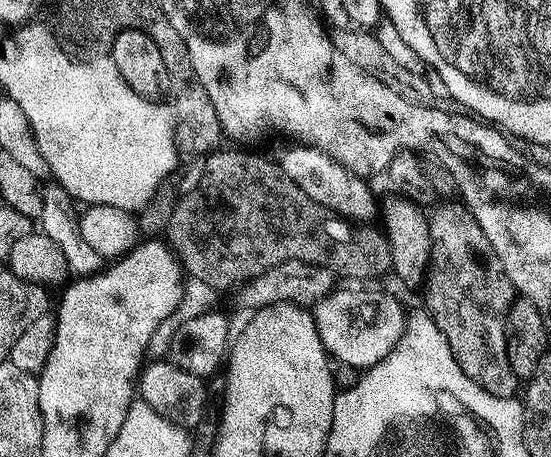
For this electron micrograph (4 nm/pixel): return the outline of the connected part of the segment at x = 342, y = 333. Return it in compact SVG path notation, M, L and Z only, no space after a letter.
M334 289L324 299L317 301L311 311L313 321L317 326L321 344L337 363L347 363L358 369L368 369L373 364L389 358L397 328L395 305L387 305L385 299L381 299L376 293L367 293L364 289L344 290Z

